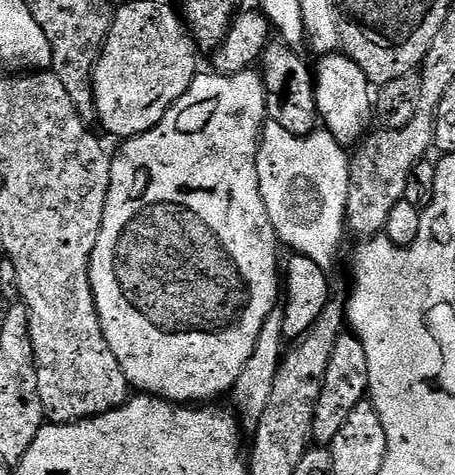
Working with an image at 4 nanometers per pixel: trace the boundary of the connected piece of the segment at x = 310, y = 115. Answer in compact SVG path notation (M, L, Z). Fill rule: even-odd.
M271 41L268 42L261 60L270 118L294 135L309 135L320 122L318 103L315 100L316 76L313 74L312 64L307 64L302 57L300 52L287 47L284 42Z

